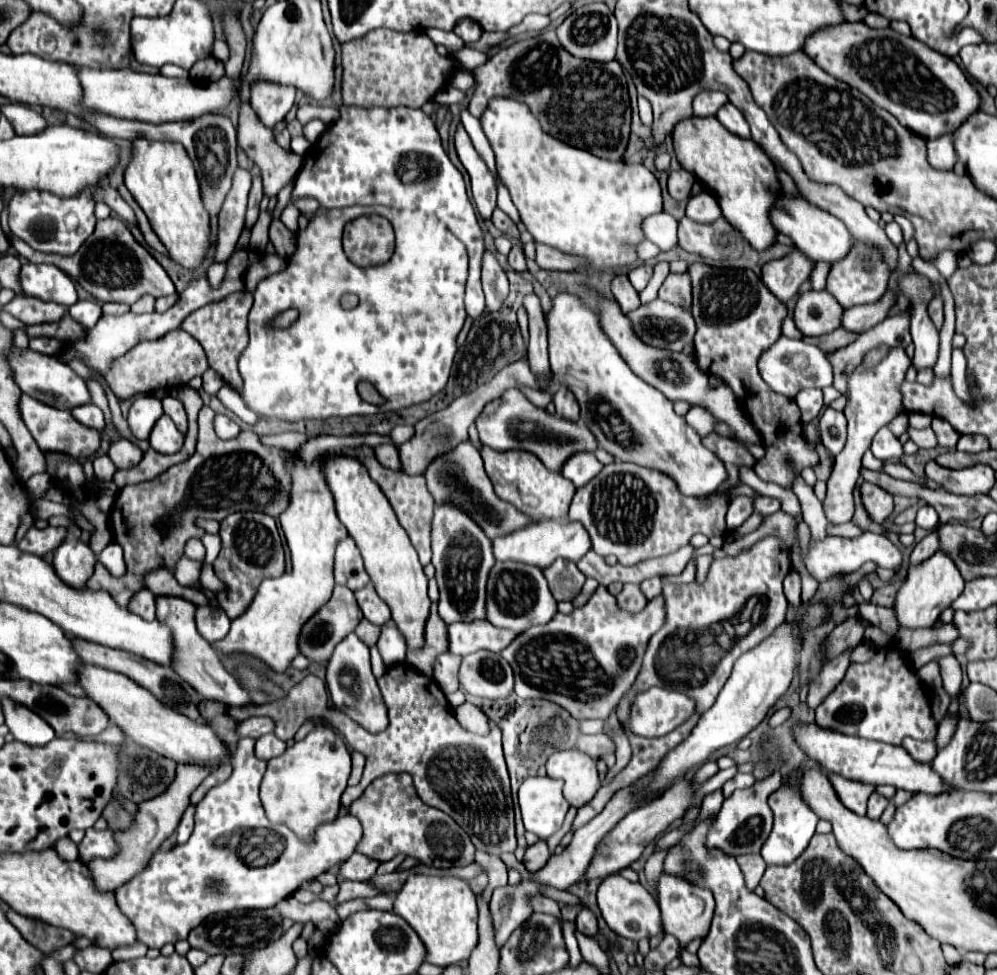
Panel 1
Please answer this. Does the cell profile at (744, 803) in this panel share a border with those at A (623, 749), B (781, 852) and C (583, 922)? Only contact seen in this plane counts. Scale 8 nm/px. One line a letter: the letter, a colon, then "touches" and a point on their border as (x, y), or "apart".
A: apart
B: touches (772, 816)
C: apart

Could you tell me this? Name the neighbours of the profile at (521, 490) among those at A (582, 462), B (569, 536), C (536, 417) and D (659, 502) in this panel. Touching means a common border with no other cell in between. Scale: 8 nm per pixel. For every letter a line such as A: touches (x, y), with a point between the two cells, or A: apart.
A: touches (568, 480)
B: touches (550, 518)
C: touches (525, 451)
D: touches (569, 504)

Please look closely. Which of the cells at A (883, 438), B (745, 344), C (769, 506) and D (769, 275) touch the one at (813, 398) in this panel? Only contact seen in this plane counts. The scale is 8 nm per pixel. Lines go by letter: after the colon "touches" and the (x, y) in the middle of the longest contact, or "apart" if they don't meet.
A: apart
B: touches (799, 411)
C: apart
D: apart

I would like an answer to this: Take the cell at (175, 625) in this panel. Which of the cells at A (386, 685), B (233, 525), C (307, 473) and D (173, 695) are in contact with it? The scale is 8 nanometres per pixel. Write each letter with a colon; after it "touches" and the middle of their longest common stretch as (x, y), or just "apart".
A: touches (241, 706)
B: apart
C: touches (216, 650)
D: touches (186, 681)

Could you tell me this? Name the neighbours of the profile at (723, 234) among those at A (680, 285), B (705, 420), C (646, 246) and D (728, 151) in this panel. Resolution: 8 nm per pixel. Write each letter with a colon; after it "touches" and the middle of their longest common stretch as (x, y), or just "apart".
A: apart
B: apart
C: apart
D: touches (734, 228)

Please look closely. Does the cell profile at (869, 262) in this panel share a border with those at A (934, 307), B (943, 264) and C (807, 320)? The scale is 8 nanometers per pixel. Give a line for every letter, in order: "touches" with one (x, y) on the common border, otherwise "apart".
A: apart
B: apart
C: touches (835, 298)

